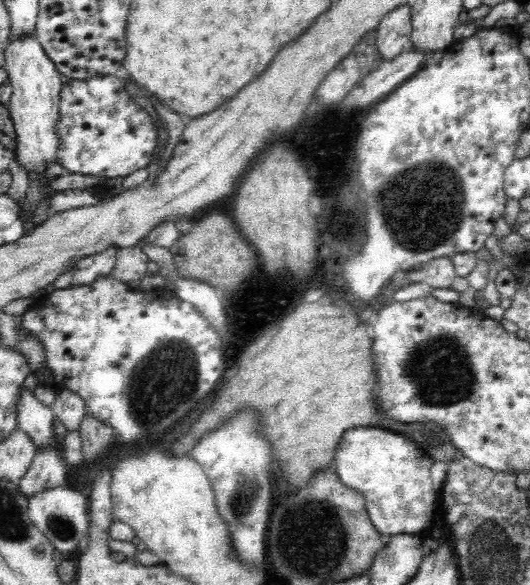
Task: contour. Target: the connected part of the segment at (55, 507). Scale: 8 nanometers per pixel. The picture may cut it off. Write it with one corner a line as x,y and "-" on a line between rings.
69,485
59,486
52,490
47,490
35,495
28,501
28,516
37,530
43,534
57,551
65,557
74,557
79,551
77,545
88,532
88,504
87,498

